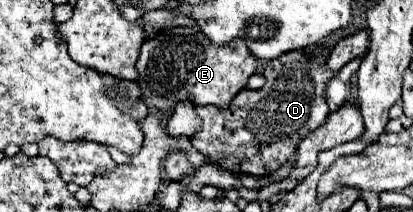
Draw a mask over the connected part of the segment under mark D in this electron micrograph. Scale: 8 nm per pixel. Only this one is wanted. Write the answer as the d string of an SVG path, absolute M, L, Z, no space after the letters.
M303 50L287 52L275 60L269 60L263 76L265 86L261 90L241 90L227 110L215 106L199 106L197 114L203 126L193 134L193 148L199 150L207 162L231 172L269 176L283 166L295 152L295 144L325 124L329 106L325 100L325 86L335 72L317 64Z

